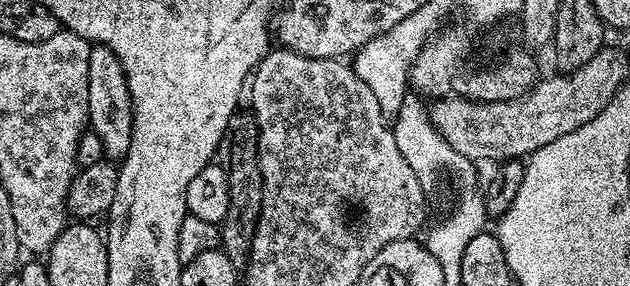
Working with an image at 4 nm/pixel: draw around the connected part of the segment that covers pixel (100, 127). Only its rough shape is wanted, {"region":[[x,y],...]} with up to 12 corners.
{"region":[[90,47],[88,127],[105,160],[133,137],[127,74],[110,48]]}

